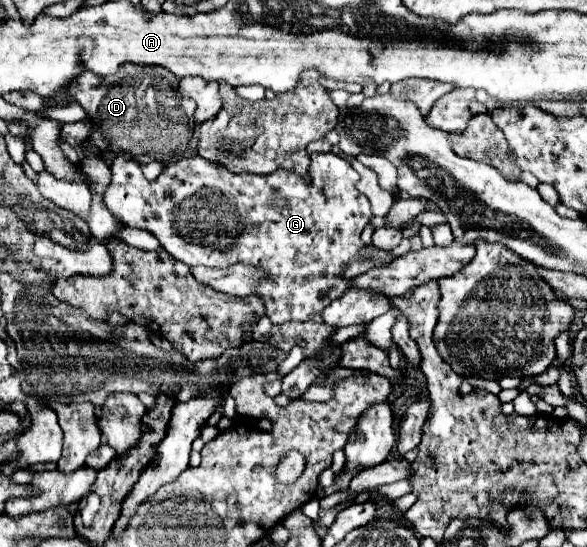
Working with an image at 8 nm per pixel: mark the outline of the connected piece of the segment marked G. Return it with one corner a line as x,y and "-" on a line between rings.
312,153
312,165
308,169
308,181
278,169
266,175
254,173
230,173
224,165
202,159
200,155
172,161
156,181
146,181
140,171
140,163
118,155
112,163
112,183
104,193
108,211
122,219
128,227
146,229
156,235
160,245
178,261
186,265
204,267
230,267
234,263
254,265
264,269
266,281
258,285
256,295
266,305
266,315
272,323
284,321
308,321
314,313
320,313
334,299
342,297
352,285
350,281
372,267
390,265
396,255
390,251
372,249
370,257
362,255
366,245
360,239
362,229
370,223
370,201
356,189
360,175
352,163
334,153

